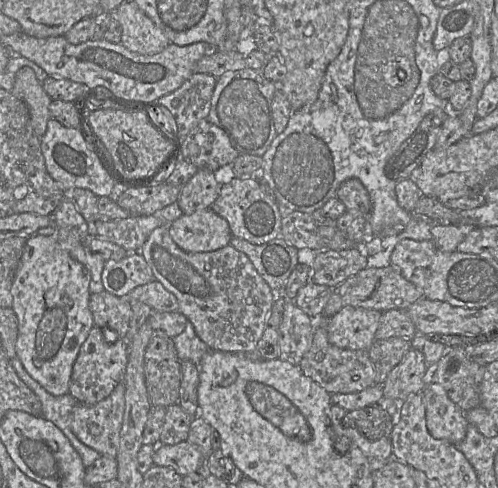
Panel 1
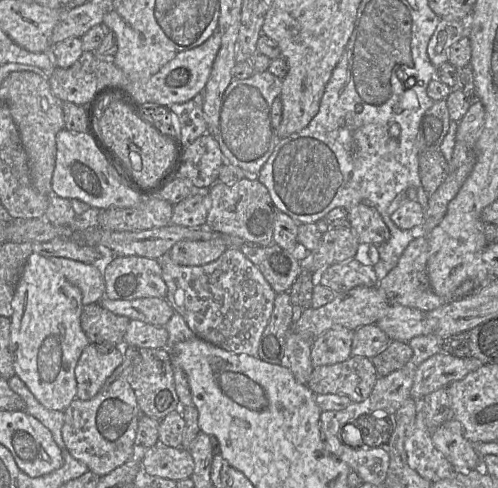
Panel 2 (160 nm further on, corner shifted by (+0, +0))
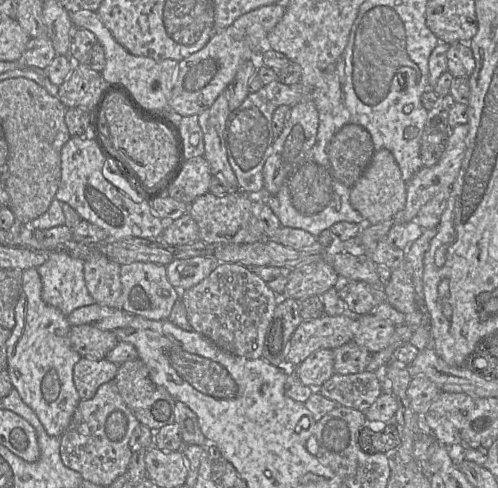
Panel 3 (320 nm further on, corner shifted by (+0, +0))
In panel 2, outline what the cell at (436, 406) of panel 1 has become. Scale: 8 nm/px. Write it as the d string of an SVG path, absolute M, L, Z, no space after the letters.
M453 418L432 431L431 440L455 469L476 469L482 458L475 451L474 444L464 437L460 422Z

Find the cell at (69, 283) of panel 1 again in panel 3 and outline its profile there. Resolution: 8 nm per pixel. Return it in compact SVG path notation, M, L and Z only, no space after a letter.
M37 268L23 271L22 291L15 308L15 326L7 340L8 373L13 388L37 415L50 436L61 436L68 427L80 397L73 382L74 365L82 358L71 346L71 325L67 316L44 302L42 281Z

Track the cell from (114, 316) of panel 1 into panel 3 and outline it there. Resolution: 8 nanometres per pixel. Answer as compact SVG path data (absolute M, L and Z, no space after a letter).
M91 325L72 327L70 332L72 348L81 356L101 360L117 345L114 331L100 330Z

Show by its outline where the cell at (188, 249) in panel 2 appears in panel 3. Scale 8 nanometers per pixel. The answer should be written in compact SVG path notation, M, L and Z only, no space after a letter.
M202 256L173 260L166 266L167 277L178 292L183 292L208 277L218 263L224 262Z

